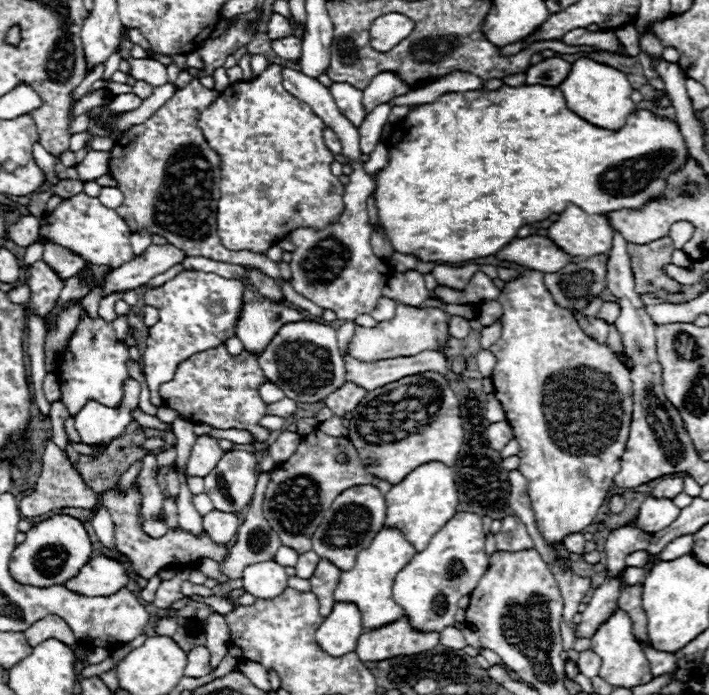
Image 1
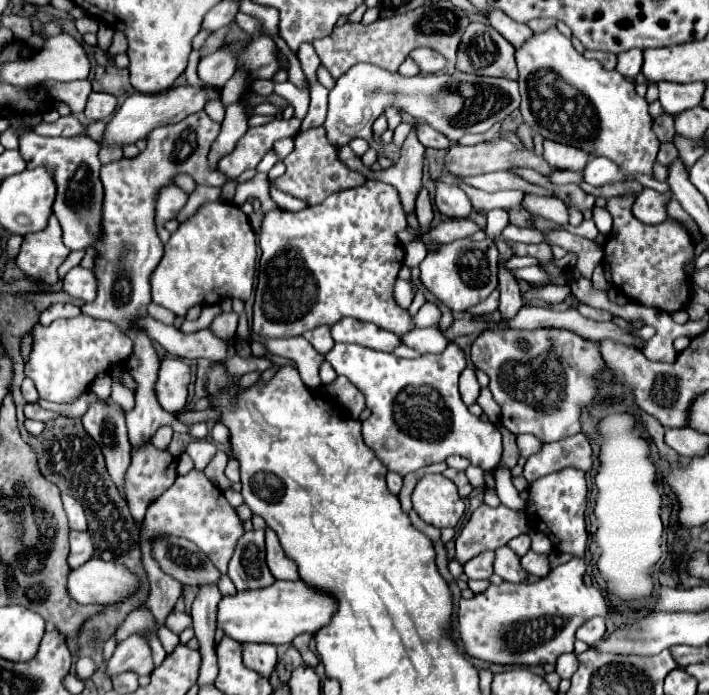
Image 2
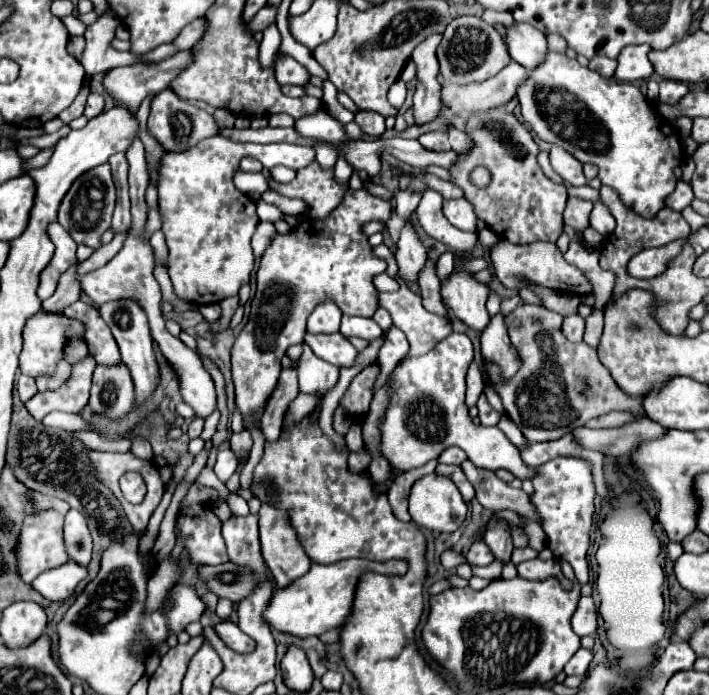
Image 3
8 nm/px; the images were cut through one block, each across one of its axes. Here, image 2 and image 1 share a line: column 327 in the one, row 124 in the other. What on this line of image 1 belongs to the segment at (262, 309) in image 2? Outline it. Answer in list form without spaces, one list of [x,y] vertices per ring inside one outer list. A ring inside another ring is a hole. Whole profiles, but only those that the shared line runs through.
[[[270,64],[258,78],[250,82],[230,84],[222,96],[200,114],[200,124],[206,142],[222,158],[222,180],[218,200],[218,238],[228,250],[252,250],[266,254],[266,250],[282,236],[298,226],[322,228],[336,222],[344,210],[338,176],[330,172],[334,154],[324,144],[324,122],[312,112],[308,104],[292,96],[282,86],[282,66]]]

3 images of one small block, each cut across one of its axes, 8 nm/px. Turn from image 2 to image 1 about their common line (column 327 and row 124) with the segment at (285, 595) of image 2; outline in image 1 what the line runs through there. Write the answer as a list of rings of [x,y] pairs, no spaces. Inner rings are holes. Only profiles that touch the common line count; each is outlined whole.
[[[580,58],[572,64],[572,70],[570,70],[566,82],[562,82],[560,90],[564,94],[568,108],[574,114],[578,114],[586,122],[600,126],[600,128],[606,128],[606,130],[618,130],[620,126],[624,126],[626,118],[636,110],[636,104],[630,98],[634,88],[628,82],[626,74],[612,68],[612,66],[598,64],[590,58]]]

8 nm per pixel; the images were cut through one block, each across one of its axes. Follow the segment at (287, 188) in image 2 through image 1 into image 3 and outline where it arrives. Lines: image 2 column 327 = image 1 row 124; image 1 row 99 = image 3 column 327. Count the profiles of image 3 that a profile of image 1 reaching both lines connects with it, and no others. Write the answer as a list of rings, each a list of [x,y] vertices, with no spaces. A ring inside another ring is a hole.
[[[318,162],[300,168],[296,172],[296,178],[288,184],[276,184],[274,180],[270,180],[270,188],[280,192],[282,196],[304,200],[310,206],[311,220],[326,218],[342,202],[342,196],[346,192],[342,186],[334,182],[332,170],[322,172]]]

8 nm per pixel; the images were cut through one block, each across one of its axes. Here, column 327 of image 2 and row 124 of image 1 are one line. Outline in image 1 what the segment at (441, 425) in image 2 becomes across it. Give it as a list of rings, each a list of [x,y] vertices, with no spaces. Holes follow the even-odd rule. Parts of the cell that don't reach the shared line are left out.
[[[334,82],[330,86],[330,94],[334,96],[336,106],[354,122],[354,126],[360,126],[364,120],[364,108],[362,108],[362,92],[346,82]]]

